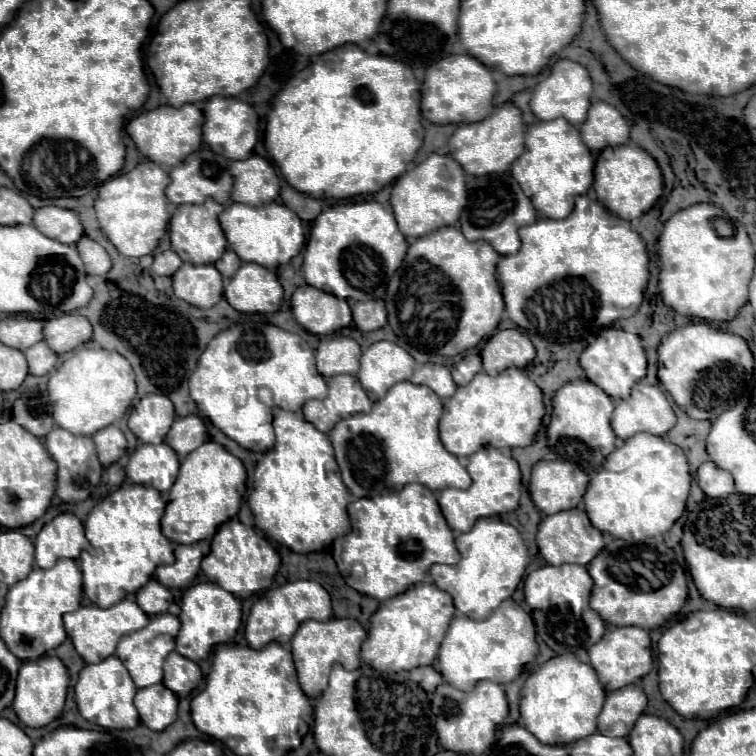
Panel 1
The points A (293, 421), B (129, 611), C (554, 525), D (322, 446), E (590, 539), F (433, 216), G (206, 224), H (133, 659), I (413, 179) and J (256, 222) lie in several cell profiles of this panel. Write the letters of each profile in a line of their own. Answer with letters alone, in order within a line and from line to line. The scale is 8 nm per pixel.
A D
B
C E
F I
G
H
J

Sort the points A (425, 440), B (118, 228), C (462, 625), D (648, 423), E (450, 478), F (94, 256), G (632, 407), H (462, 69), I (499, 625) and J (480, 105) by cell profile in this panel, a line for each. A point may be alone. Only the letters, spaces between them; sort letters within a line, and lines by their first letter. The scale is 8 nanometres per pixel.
A E
B
C I
D G
F
H J

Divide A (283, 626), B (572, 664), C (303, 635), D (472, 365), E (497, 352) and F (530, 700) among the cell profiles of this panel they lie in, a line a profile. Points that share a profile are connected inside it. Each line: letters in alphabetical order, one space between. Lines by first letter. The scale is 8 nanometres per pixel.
A
B F
C
D
E

